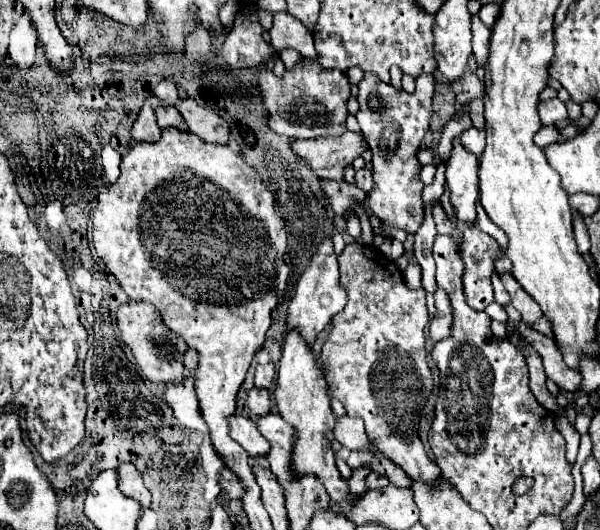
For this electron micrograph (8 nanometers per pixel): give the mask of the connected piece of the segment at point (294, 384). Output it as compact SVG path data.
M288 333L282 345L282 359L278 365L276 375L276 389L274 389L274 403L276 413L294 427L296 441L292 449L292 471L296 477L304 475L316 475L320 483L324 485L330 501L338 503L348 497L348 483L340 477L336 463L334 463L334 451L330 449L330 443L334 439L332 429L336 423L336 417L330 409L330 395L326 377L320 365L316 365L312 351L306 347L306 343L298 337L298 333Z

